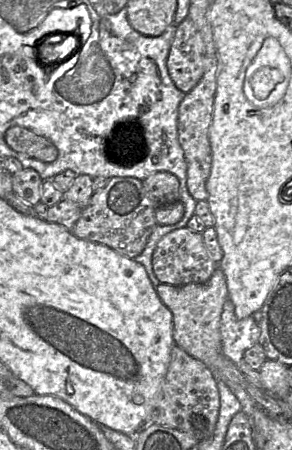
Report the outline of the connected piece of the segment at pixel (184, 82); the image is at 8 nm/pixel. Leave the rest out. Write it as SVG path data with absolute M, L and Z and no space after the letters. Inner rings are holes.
M186 17L176 28L176 33L167 59L167 68L176 87L184 92L191 91L205 73L205 44L192 20Z

